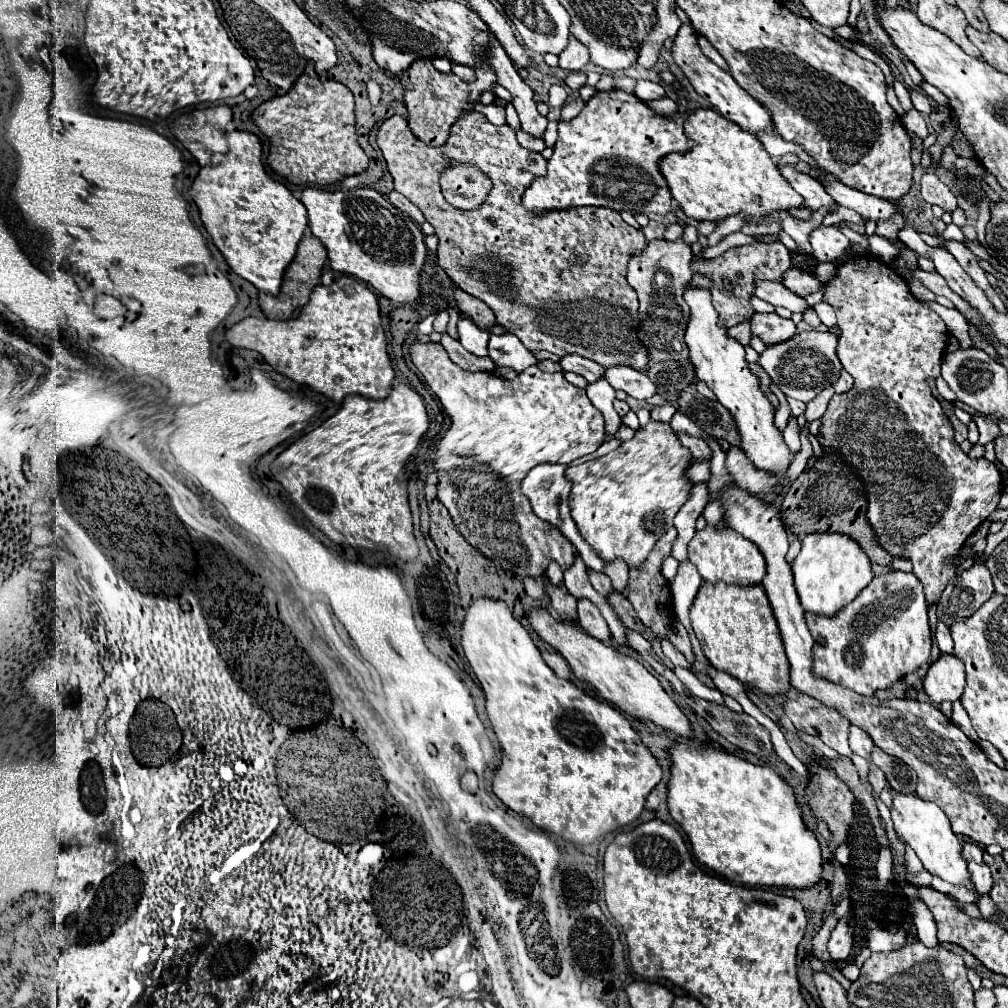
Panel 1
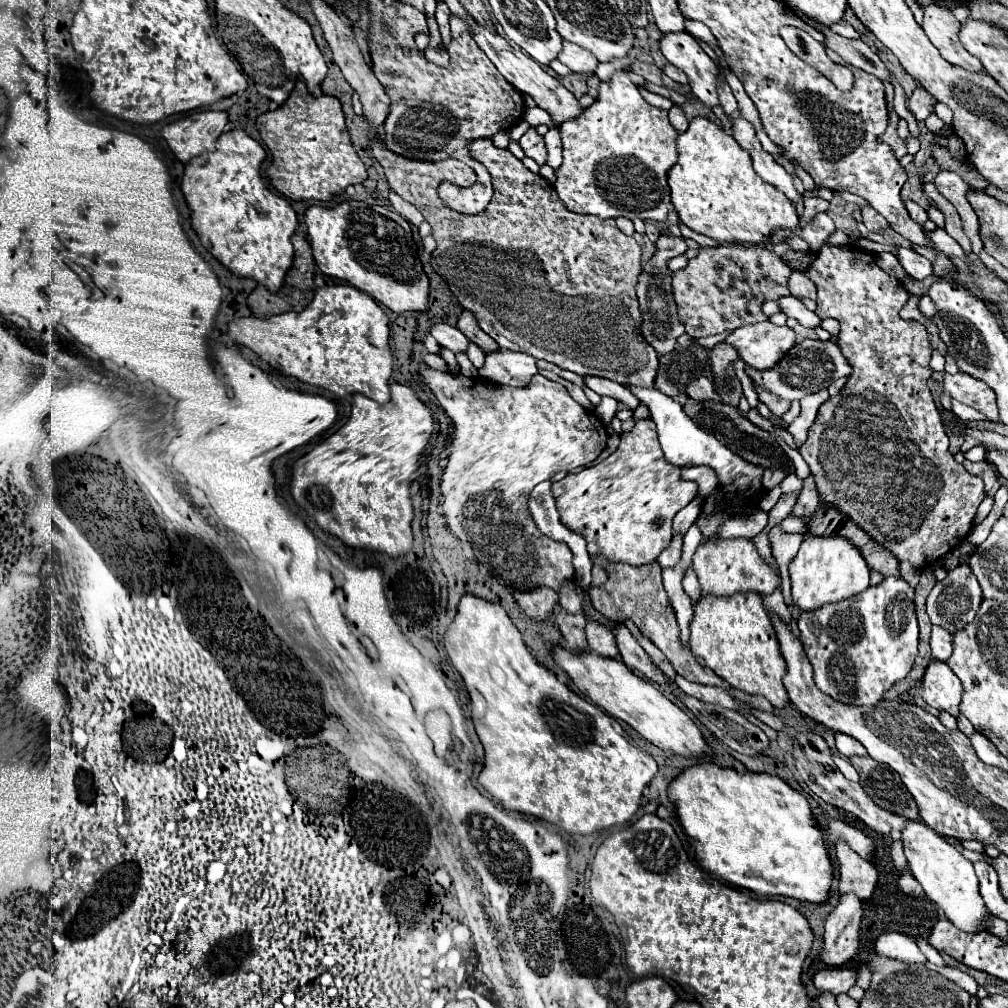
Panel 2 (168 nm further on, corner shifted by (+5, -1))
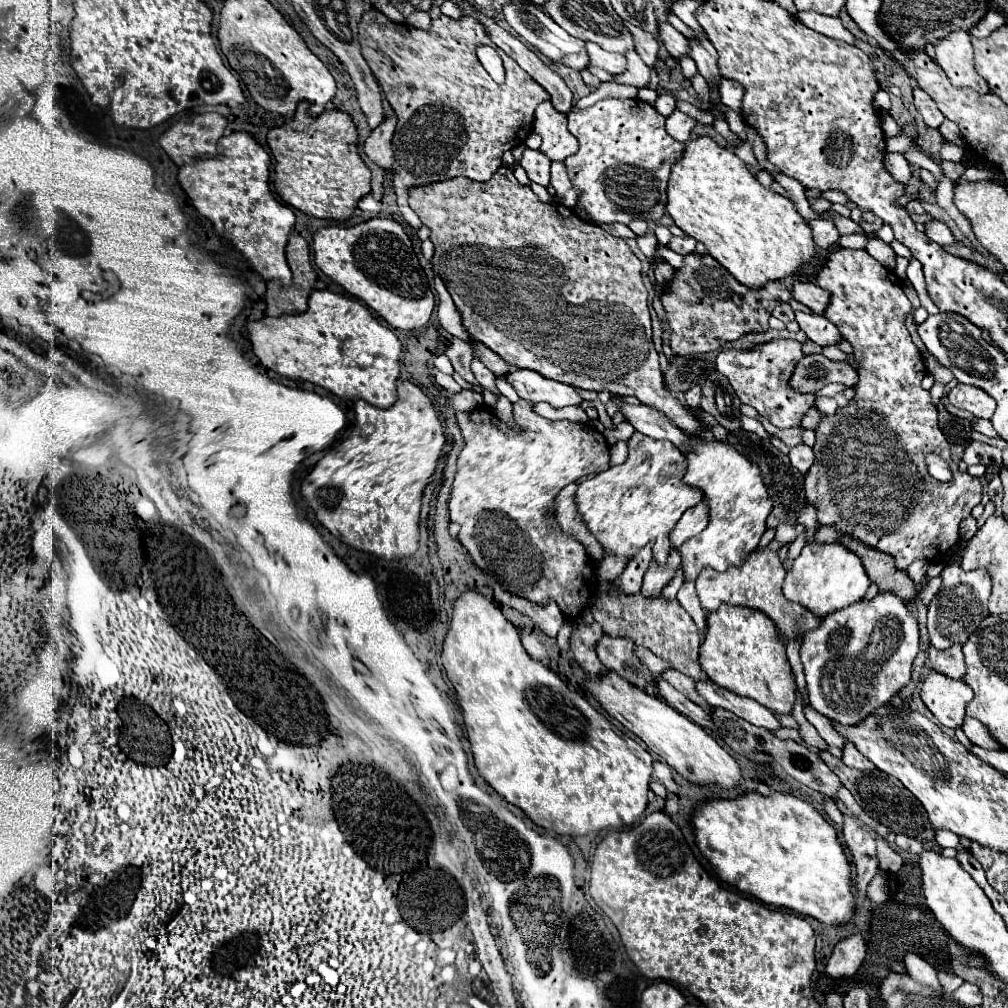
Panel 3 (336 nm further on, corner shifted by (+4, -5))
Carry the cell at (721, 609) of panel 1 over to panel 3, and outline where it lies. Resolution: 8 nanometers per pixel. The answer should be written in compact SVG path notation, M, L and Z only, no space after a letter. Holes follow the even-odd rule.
M721 606L709 612L699 662L707 676L721 688L737 696L753 698L771 712L791 714L797 684L785 656L785 644L779 640L773 620L765 618L763 612L743 606Z

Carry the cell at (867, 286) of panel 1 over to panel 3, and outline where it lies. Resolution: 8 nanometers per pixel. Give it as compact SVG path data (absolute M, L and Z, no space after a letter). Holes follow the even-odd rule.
M841 248L831 252L817 276L817 284L831 292L831 304L825 318L839 328L859 356L859 382L849 406L839 408L833 416L823 416L815 430L817 442L813 452L817 462L805 476L807 504L817 508L817 522L821 526L833 526L839 532L893 556L897 570L905 570L917 558L933 562L937 560L937 554L947 552L959 542L959 522L971 516L973 506L981 502L981 484L967 472L959 472L957 464L951 460L949 444L937 426L937 408L931 404L929 392L921 388L925 364L905 328L911 302L903 294L901 280L895 272L883 268L867 250ZM929 452L937 452L949 462L953 472L951 482L943 484L929 476L925 466L925 454Z

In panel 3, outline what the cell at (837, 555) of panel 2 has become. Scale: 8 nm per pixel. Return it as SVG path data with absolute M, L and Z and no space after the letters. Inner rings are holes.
M805 544L799 558L791 564L787 578L783 582L783 594L791 602L797 602L809 608L819 618L843 610L855 602L859 602L867 588L869 578L857 554L847 550L843 544Z

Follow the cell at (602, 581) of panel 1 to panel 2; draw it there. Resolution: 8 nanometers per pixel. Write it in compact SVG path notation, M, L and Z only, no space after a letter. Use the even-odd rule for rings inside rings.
M596 558L598 564L602 564L608 570L608 582L604 586L598 588L588 588L588 598L592 602L592 606L606 618L612 620L626 620L632 618L636 622L636 626L640 628L640 632L650 638L662 652L664 656L672 662L674 670L684 676L690 682L700 682L700 684L710 684L710 686L720 686L730 690L732 686L726 684L720 676L716 676L712 670L700 666L692 652L688 648L682 646L680 642L680 630L676 624L676 614L674 608L668 602L666 590L662 586L662 578L660 578L660 564L656 560L648 562L648 566L628 566L628 564L610 564L604 558Z

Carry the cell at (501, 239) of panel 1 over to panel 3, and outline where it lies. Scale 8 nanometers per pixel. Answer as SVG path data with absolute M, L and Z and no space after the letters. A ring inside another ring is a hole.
M501 166L489 182L471 182L469 186L459 186L459 188L433 188L433 184L413 188L409 194L409 206L421 218L421 222L431 230L429 240L435 244L435 254L431 260L433 272L439 274L441 280L445 282L457 310L461 312L463 326L475 338L475 342L485 344L487 348L497 352L505 362L509 362L517 368L535 370L535 372L543 374L545 378L551 378L551 380L557 380L557 382L563 382L563 384L569 384L575 388L583 388L583 390L595 390L595 392L607 390L611 394L635 396L641 404L663 412L679 430L687 432L689 436L709 438L709 434L705 434L707 430L701 426L697 414L693 410L685 408L683 404L679 404L679 400L663 386L663 374L659 370L659 360L657 360L659 356L657 356L653 342L651 342L651 318L649 318L649 308L647 308L647 290L641 280L641 262L637 260L637 256L631 252L631 248L625 244L623 238L615 238L611 234L605 234L603 228L583 222L573 210L569 210L561 204L557 206L557 204L539 202L537 196L531 192L531 188L519 186L513 172L509 172L505 166Z

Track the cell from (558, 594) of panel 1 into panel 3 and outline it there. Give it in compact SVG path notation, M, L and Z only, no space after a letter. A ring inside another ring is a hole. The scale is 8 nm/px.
M577 622L577 626L573 628L573 636L571 636L571 652L577 660L577 664L591 676L599 676L603 666L595 654L595 644L597 640L603 638L603 630L601 624L591 624L591 626L583 626L581 622Z

